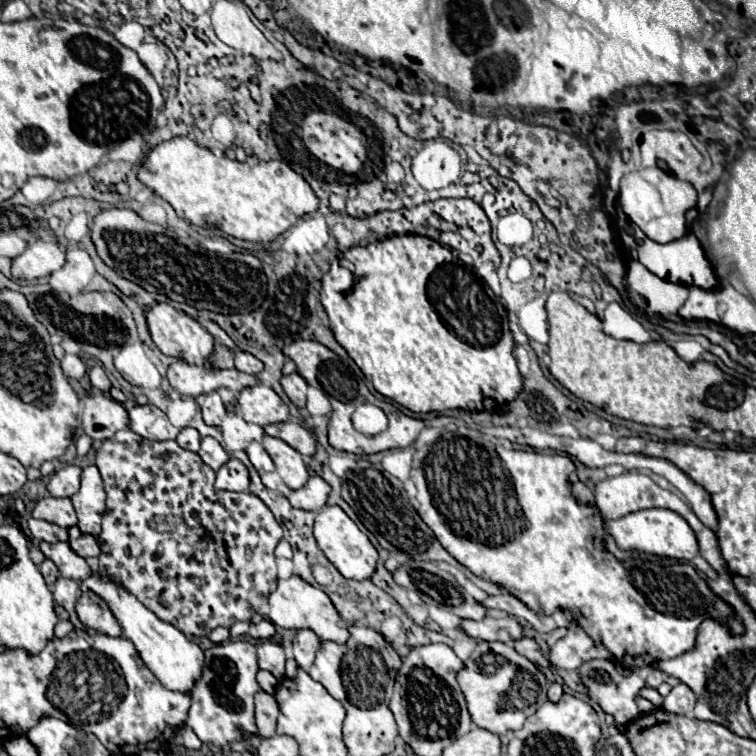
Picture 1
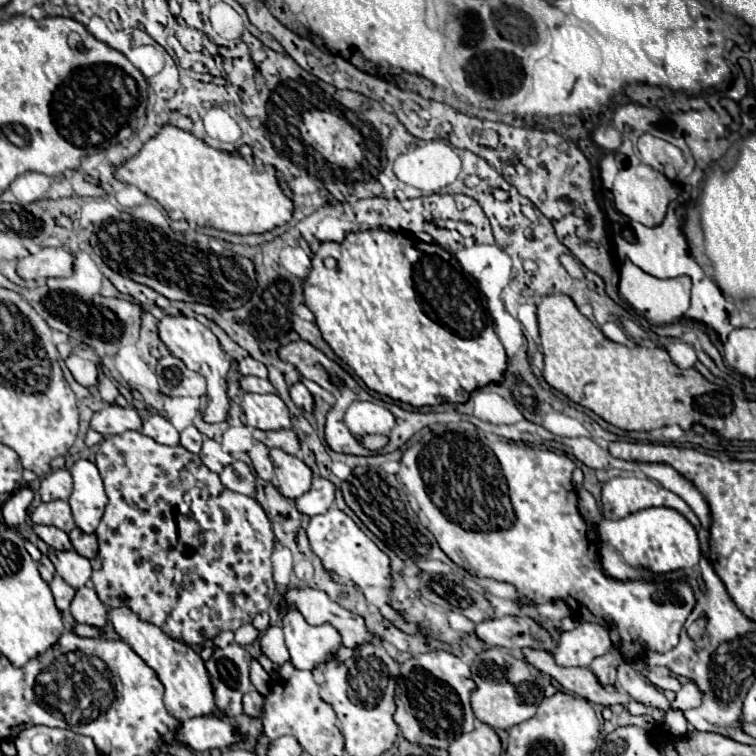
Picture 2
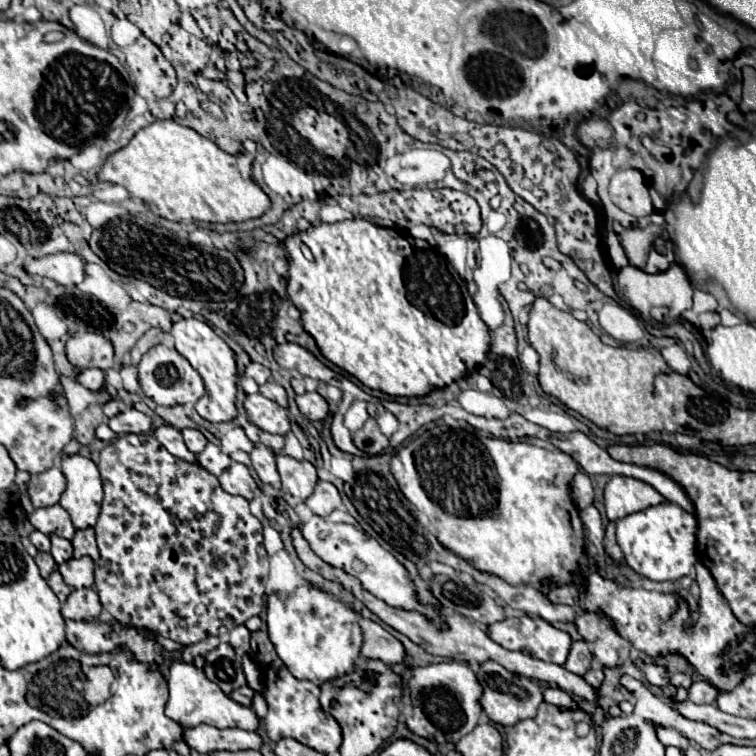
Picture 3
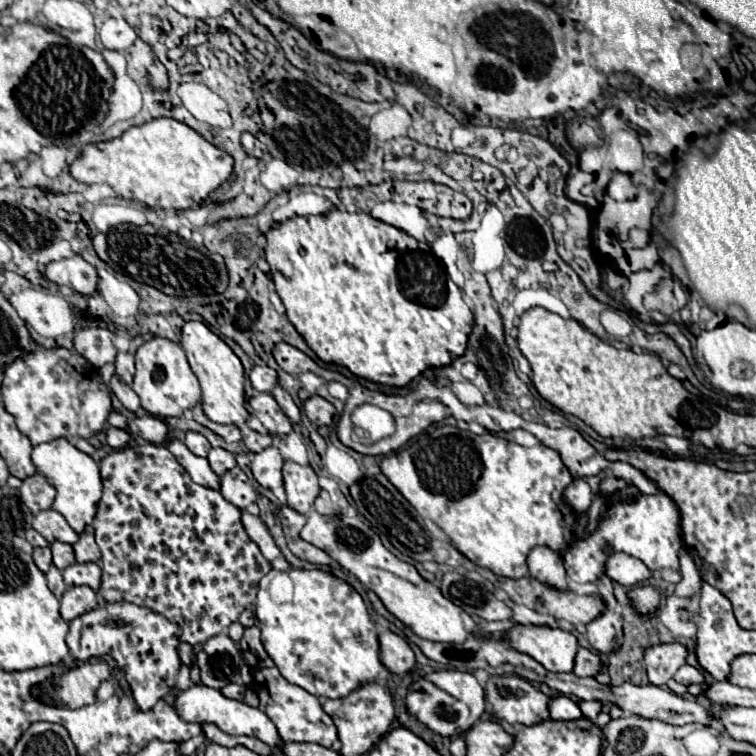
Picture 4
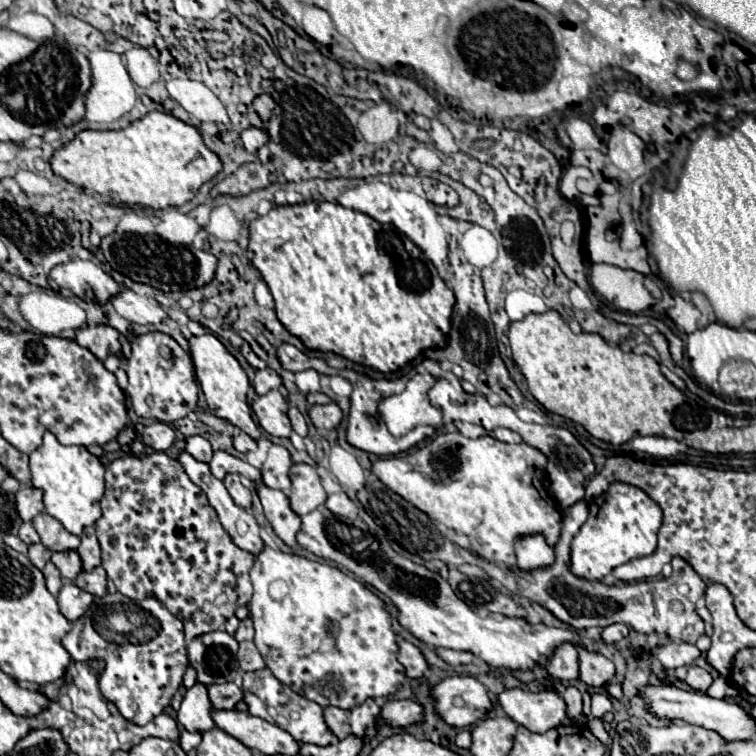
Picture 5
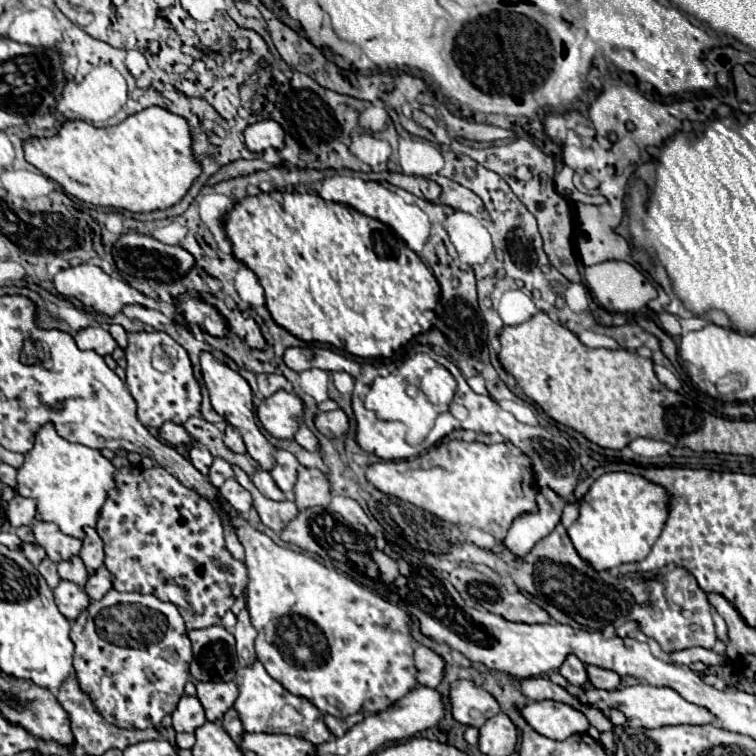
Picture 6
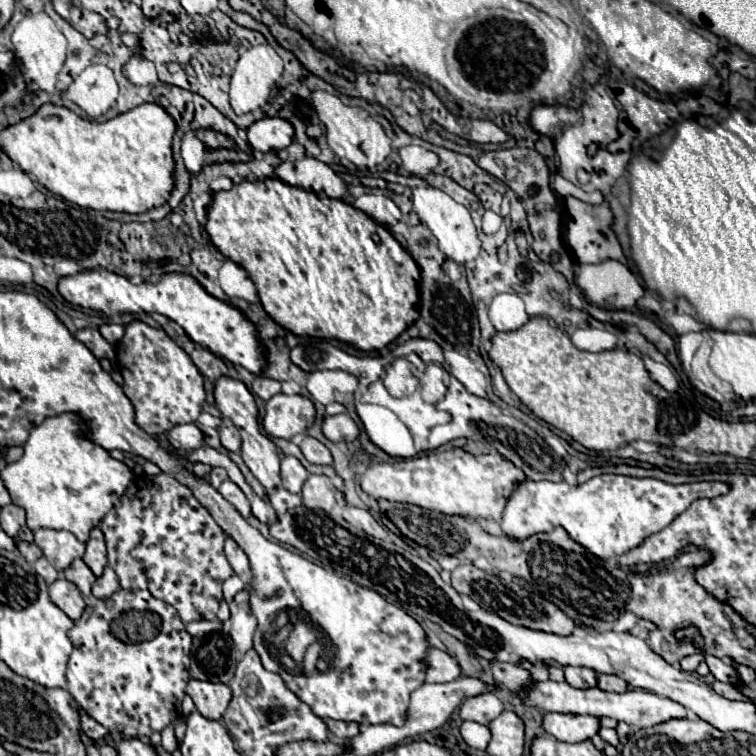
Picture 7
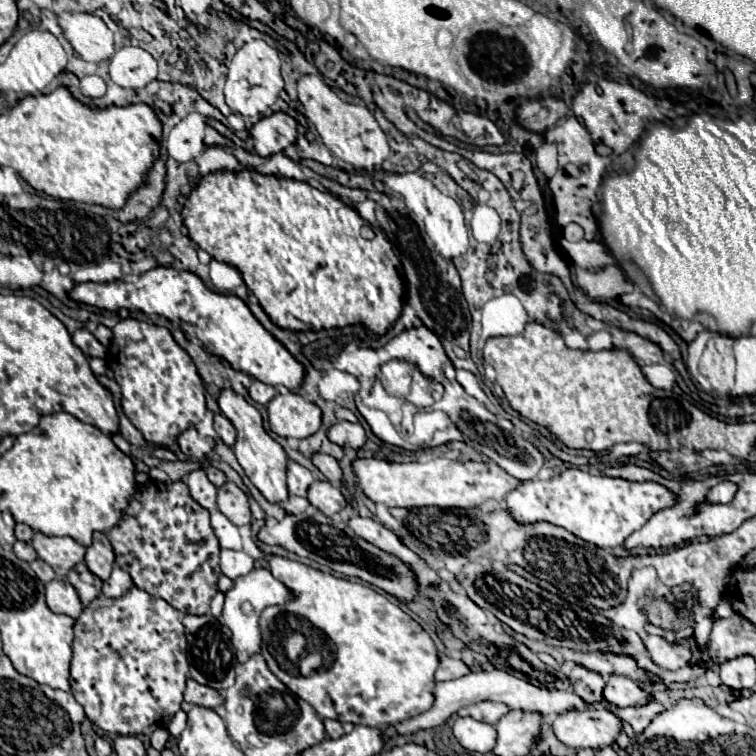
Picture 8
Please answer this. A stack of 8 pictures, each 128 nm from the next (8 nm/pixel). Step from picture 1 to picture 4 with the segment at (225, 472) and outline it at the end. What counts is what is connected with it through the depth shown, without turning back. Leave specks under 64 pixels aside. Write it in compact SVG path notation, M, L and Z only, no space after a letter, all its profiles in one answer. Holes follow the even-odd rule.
M234 466L224 476L220 476L220 492L228 502L236 504L238 508L246 508L258 498L256 490L252 488L248 476L240 466Z

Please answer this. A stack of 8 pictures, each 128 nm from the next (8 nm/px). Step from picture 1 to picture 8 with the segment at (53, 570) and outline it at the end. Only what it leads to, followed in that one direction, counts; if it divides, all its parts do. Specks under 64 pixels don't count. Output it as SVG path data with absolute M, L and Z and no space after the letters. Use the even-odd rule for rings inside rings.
M16 542L14 544L14 554L20 558L20 560L24 560L24 562L32 562L38 554L36 554L36 550L30 546L30 544L26 544L26 542Z

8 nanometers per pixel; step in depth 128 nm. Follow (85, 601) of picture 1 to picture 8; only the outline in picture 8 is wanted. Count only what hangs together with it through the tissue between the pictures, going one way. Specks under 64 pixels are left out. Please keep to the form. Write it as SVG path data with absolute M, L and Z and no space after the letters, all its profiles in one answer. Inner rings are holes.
M52 580L46 584L46 604L52 612L68 614L72 618L78 618L84 610L78 592L64 580Z

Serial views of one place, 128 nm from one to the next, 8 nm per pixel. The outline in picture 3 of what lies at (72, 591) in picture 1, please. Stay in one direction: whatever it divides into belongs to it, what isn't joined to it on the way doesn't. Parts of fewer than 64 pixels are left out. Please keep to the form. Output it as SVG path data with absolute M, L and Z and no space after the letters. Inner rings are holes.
M54 570L54 572L50 574L50 578L48 578L48 586L52 588L52 592L58 596L58 600L60 600L62 604L64 604L66 598L70 596L70 588L64 584L64 580L62 580L62 576L60 576L58 570Z

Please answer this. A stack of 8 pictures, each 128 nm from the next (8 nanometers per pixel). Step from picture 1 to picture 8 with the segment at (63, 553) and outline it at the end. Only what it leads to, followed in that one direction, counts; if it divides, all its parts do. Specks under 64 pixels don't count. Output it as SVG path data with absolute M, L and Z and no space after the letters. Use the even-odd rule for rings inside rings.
M114 566L110 578L104 580L104 584L102 584L102 594L108 596L108 598L120 598L120 596L122 596L126 590L130 590L132 586L134 586L134 584L132 584L128 572L124 572L122 568Z

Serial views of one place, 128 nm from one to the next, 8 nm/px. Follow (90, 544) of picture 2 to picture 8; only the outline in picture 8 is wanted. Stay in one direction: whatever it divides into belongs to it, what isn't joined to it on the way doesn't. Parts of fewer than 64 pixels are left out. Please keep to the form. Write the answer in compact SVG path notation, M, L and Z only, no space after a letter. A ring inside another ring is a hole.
M104 532L94 534L92 546L86 550L86 564L88 568L102 580L106 580L114 566L114 552L110 546L110 540Z

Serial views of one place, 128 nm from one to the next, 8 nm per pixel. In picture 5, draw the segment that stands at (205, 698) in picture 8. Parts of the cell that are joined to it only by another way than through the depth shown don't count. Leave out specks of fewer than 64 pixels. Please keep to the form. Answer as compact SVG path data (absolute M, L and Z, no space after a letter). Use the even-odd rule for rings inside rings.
M226 682L226 684L212 684L208 688L210 694L210 702L214 708L234 708L236 702L242 700L242 690L234 684L234 682Z

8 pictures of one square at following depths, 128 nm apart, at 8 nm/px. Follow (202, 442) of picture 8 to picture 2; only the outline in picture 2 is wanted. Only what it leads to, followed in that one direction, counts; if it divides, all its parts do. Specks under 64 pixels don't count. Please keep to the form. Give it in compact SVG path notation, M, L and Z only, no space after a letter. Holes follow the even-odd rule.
M110 404L98 412L94 412L90 420L90 428L100 432L102 436L122 434L126 430L138 430L142 424L140 412L134 408L120 408L118 404Z

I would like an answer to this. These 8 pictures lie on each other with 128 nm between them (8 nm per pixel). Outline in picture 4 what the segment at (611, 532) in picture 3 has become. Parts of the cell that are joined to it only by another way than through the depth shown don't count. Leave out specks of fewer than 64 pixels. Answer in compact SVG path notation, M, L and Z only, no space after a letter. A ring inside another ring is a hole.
M610 552L606 560L606 574L624 586L634 586L642 580L648 580L652 572L636 558L624 554L624 552Z

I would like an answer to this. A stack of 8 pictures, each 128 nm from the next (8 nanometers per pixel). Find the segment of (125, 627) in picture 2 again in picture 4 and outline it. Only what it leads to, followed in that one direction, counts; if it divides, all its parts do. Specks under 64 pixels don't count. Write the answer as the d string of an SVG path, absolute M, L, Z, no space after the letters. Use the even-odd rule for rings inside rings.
M192 684L186 690L176 690L174 710L176 710L176 714L184 722L216 724L226 734L234 734L234 736L238 736L238 734L254 736L254 738L260 738L262 742L266 742L268 746L278 746L280 744L280 736L276 732L276 726L272 724L272 720L262 710L252 708L252 706L248 706L244 702L238 702L238 700L228 700L220 690L208 688L204 684Z

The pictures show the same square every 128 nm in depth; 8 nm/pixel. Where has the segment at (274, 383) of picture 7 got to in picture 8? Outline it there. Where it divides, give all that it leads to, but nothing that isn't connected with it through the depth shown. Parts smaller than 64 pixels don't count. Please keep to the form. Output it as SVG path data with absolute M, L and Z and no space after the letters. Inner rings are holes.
M252 380L252 386L250 386L248 392L250 392L252 400L258 402L258 404L268 404L278 394L278 390L274 386L268 386L268 384L260 382L260 380Z

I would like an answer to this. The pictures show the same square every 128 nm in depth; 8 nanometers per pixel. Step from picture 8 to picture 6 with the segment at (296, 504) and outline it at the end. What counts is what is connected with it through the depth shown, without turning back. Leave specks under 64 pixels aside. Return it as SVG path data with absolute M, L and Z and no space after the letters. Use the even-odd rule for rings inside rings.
M256 470L256 474L252 476L252 482L256 484L256 488L258 488L264 496L268 496L268 498L272 498L272 500L286 500L286 496L280 492L280 488L274 484L274 480L272 480L272 476L270 476L268 472Z

